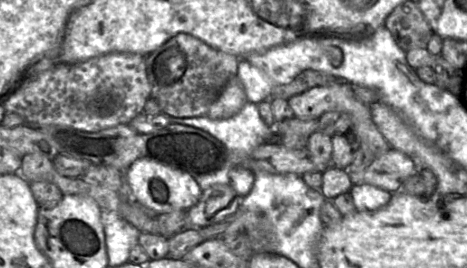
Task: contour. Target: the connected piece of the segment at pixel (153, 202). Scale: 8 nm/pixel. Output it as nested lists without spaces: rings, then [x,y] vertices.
[[[139,158],[131,164],[127,172],[127,182],[131,197],[158,214],[188,210],[200,200],[202,195],[202,189],[189,173],[149,158]]]

